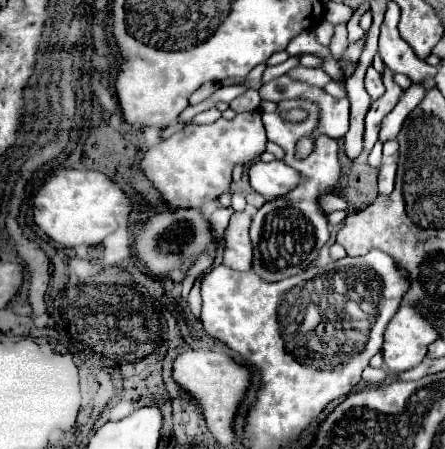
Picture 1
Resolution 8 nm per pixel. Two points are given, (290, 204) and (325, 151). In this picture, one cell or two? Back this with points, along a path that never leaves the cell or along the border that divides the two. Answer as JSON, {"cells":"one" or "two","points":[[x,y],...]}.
{"cells":"one","points":[[316,181]]}

